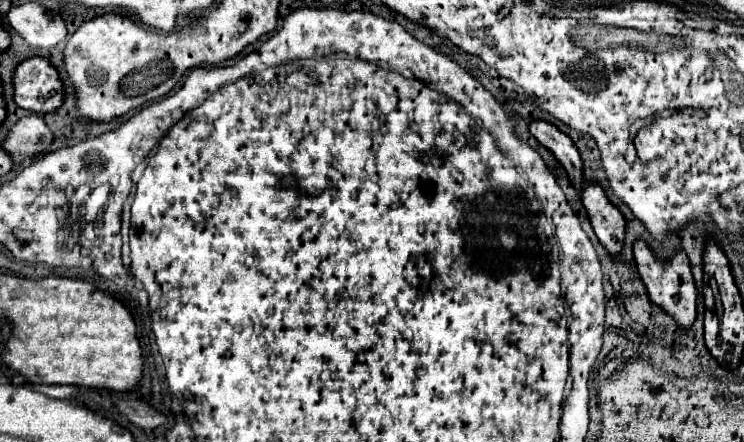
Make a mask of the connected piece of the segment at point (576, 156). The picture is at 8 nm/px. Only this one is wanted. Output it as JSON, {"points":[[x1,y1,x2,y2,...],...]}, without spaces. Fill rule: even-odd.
{"points":[[532,121,530,133,538,139,538,143,542,143,556,157,558,163,562,163,574,189,580,191,584,183,584,175,582,175,582,159,574,141,546,121]]}

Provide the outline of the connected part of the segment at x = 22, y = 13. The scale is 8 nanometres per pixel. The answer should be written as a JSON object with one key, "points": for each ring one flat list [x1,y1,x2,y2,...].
{"points":[[36,1,10,9,6,17,10,25,18,31,18,35,22,35,32,47,52,49,68,35,64,19,54,11,50,13]]}

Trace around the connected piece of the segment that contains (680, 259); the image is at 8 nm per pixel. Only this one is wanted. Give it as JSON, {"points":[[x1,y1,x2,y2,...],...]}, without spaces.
{"points":[[638,241,634,245,634,257,636,257,636,265,638,265,638,273,642,283,646,285,648,297,650,301,660,307,664,313,670,313,672,319,682,325,682,329,690,329,694,325,696,319,696,299,698,299,698,291,694,287,694,277,690,273,690,263,688,257,684,253,678,253,670,263,660,263,650,247,644,241]]}

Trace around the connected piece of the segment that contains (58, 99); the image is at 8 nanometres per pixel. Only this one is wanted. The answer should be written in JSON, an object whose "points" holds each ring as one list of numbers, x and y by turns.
{"points":[[32,57,14,71,14,99,34,113,52,113,64,103,64,85,56,67,44,57]]}

